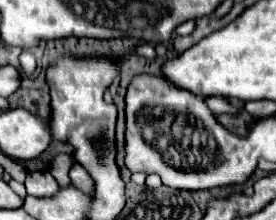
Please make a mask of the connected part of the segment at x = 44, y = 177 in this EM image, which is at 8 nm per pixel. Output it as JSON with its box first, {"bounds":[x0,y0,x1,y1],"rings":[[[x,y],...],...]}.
{"bounds":[25,170,61,196],"rings":[[[47,170],[29,172],[25,186],[27,186],[27,194],[31,194],[31,196],[55,196],[61,190],[57,180]]]}

